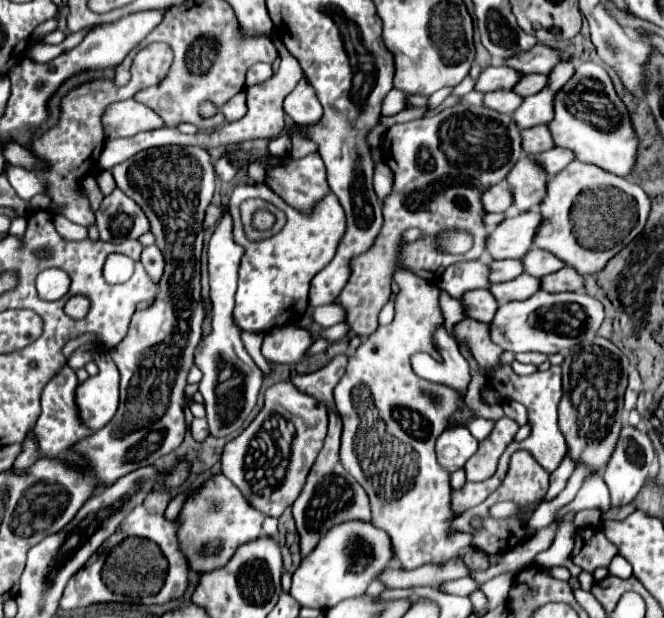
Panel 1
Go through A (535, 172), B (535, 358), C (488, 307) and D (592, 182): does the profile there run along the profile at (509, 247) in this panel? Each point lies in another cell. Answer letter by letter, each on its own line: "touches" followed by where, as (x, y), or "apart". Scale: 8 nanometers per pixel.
A: touches (527, 210)
B: apart
C: apart
D: touches (538, 225)

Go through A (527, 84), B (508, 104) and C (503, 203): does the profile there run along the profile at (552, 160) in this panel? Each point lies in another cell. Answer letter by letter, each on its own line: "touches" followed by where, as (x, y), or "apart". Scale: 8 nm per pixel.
A: apart
B: apart
C: apart

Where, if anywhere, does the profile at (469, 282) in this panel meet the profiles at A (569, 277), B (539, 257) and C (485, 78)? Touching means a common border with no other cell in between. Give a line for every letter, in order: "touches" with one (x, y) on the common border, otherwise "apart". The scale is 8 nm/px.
A: apart
B: apart
C: apart

